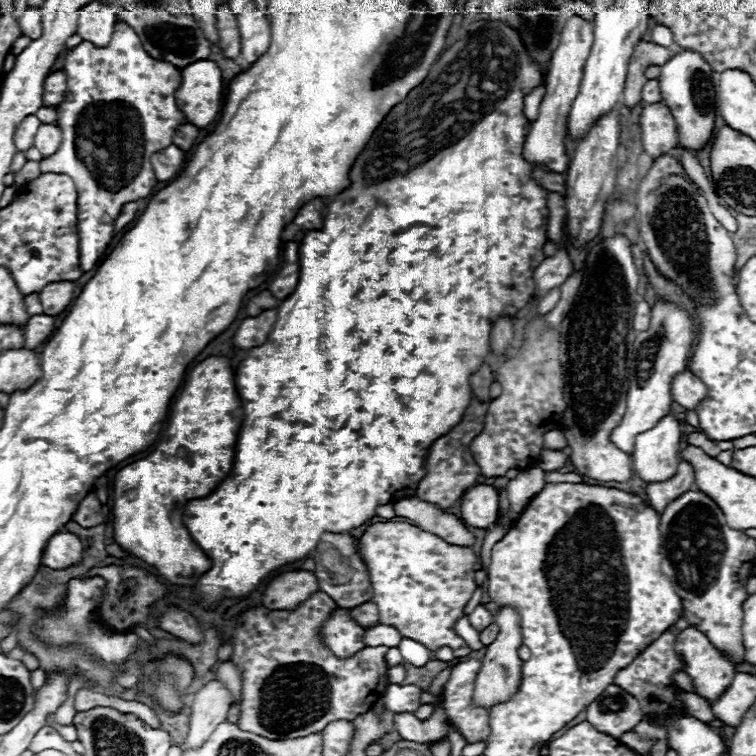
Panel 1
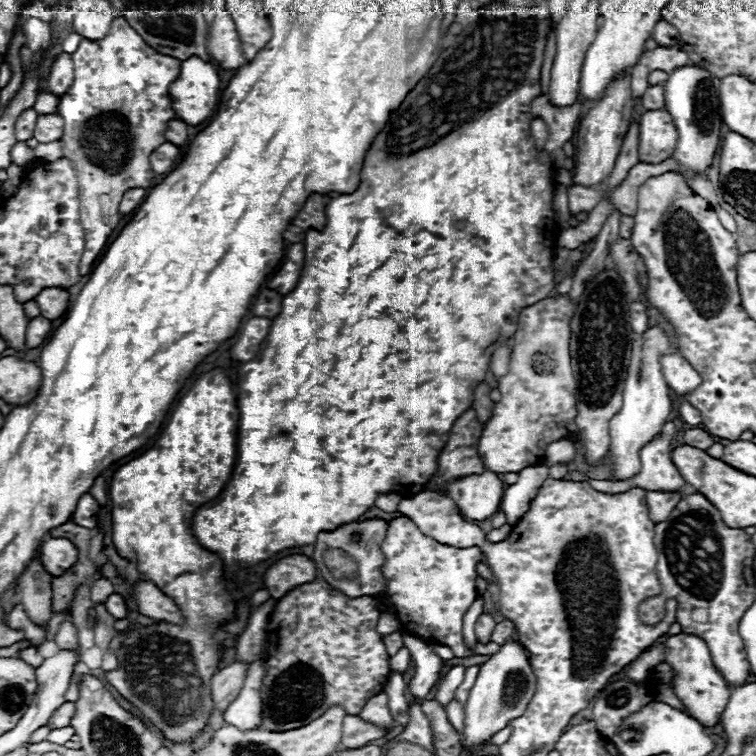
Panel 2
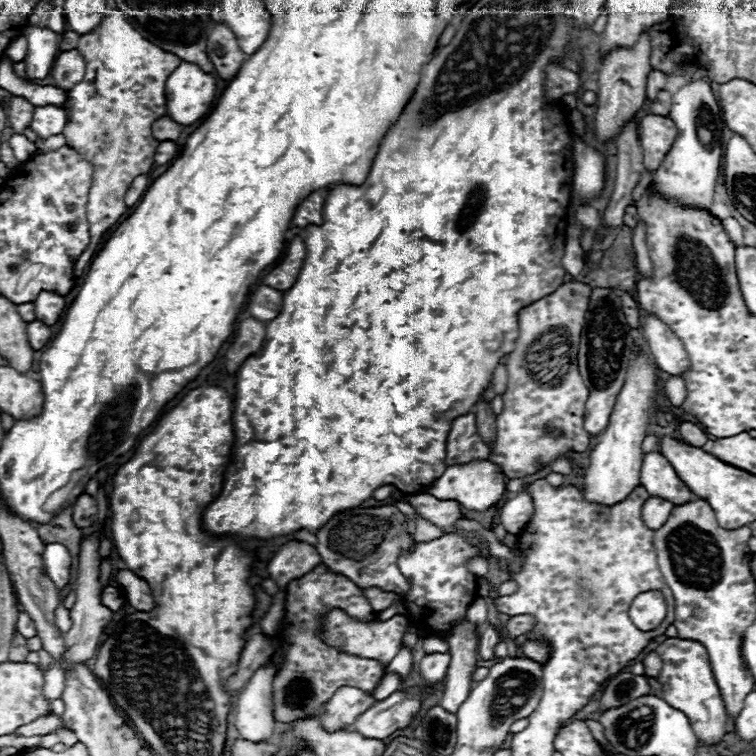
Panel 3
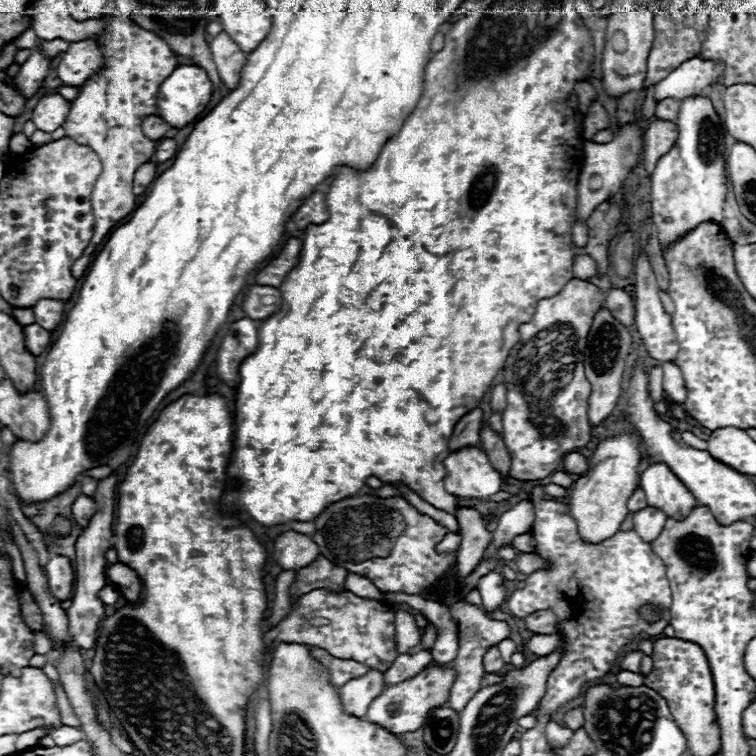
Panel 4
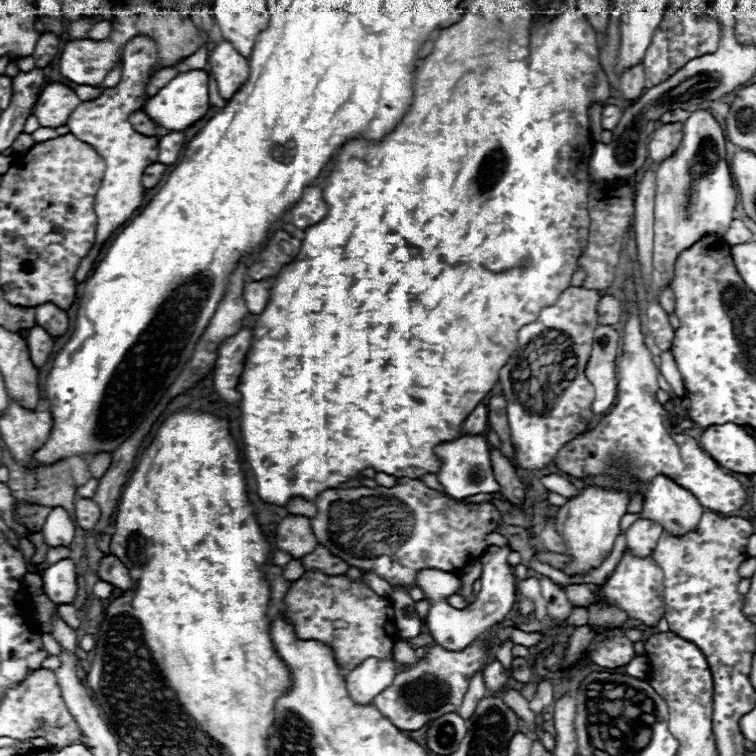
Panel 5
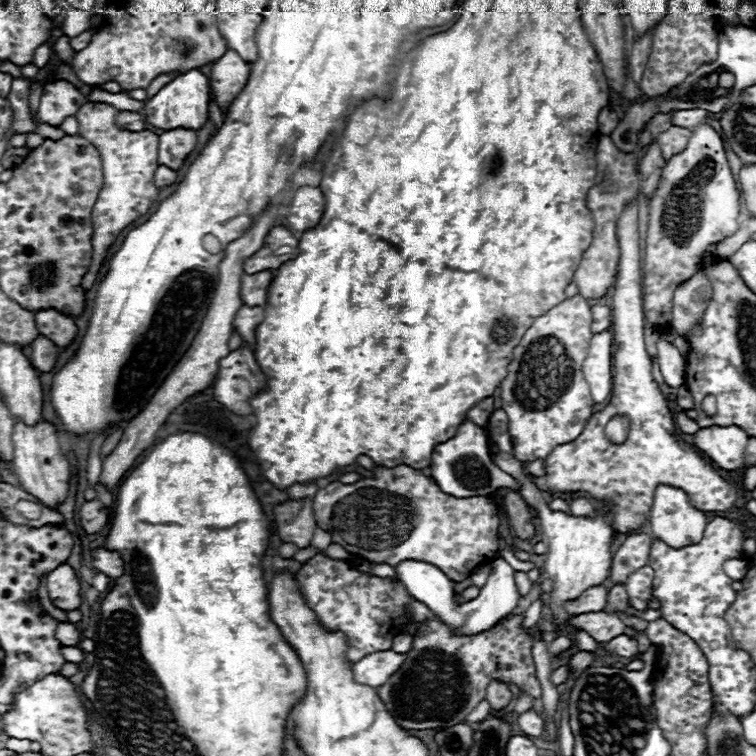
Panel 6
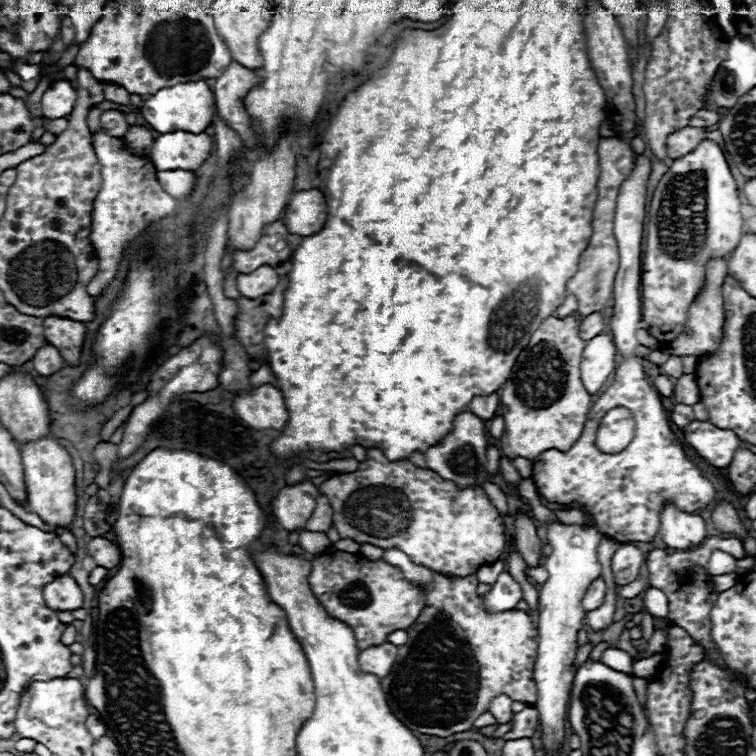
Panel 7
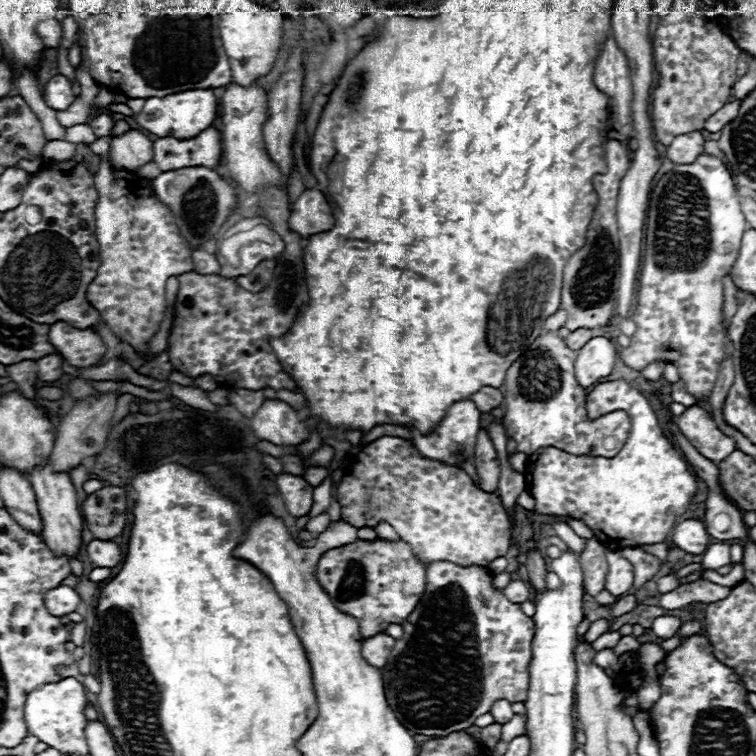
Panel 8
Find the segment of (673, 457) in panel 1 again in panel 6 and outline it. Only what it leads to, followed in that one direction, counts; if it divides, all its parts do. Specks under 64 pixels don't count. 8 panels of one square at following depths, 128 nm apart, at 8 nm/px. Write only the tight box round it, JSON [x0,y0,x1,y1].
[650,486,706,548]

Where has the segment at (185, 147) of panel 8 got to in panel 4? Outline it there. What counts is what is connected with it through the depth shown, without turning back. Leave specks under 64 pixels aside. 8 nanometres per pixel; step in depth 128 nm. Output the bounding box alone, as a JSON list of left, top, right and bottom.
[154,138,178,162]

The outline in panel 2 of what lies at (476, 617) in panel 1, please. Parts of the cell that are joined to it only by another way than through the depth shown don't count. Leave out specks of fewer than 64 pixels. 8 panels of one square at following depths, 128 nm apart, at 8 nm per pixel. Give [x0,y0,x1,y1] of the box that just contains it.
[476,614,494,642]

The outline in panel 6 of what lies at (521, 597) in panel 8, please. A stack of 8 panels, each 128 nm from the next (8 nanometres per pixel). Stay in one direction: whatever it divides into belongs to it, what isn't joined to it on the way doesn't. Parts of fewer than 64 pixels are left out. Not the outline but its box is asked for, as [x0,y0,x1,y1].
[396,558,520,636]

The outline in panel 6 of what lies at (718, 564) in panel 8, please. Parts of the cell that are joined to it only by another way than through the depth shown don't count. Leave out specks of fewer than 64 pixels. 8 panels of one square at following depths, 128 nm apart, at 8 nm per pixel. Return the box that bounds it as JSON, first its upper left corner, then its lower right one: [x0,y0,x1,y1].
[724,560,750,580]

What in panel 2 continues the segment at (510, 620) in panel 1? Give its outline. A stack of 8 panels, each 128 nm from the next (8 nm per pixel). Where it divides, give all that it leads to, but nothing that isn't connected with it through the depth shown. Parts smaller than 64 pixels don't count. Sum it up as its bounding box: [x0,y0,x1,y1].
[464,640,536,752]

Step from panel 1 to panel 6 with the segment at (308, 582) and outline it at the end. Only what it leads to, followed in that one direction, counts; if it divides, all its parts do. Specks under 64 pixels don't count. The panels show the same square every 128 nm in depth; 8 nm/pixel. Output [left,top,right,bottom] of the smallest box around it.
[274,500,314,548]

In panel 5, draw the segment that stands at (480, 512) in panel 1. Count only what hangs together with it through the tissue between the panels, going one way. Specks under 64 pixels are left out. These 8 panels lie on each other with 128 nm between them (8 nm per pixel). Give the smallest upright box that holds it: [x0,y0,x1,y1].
[436,436,500,498]

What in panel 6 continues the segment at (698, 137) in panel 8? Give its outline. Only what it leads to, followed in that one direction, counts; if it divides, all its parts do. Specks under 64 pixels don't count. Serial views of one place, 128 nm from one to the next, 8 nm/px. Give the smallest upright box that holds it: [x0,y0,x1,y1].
[656,126,690,160]

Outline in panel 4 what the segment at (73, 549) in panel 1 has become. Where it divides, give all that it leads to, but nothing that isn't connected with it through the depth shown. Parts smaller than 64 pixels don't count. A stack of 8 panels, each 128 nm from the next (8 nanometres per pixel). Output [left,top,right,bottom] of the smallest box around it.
[46,556,74,602]

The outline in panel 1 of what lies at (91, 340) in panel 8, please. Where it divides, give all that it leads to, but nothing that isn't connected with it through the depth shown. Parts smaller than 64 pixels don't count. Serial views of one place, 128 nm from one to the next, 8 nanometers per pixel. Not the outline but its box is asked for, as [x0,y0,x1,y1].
[38,280,74,316]

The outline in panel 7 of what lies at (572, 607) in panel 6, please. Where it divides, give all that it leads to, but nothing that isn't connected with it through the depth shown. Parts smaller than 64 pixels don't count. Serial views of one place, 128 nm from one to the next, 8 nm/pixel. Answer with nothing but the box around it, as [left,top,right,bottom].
[582,578,606,610]

